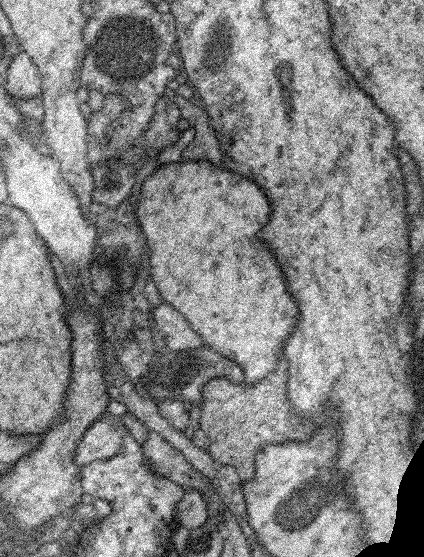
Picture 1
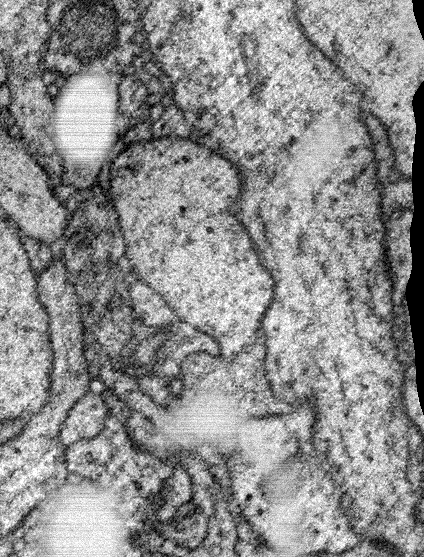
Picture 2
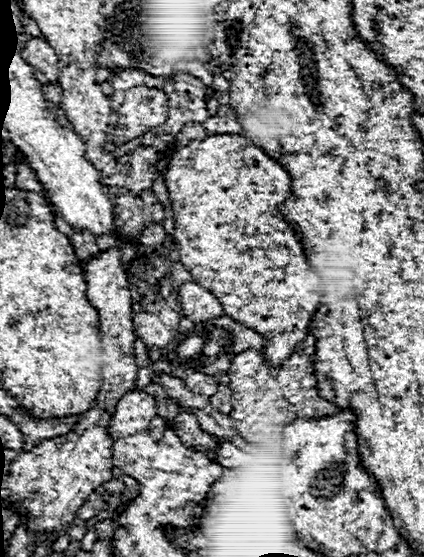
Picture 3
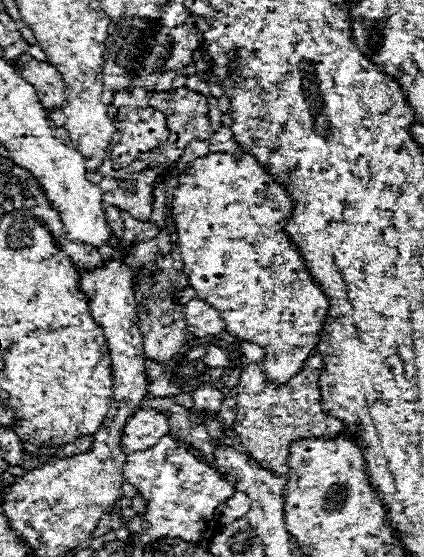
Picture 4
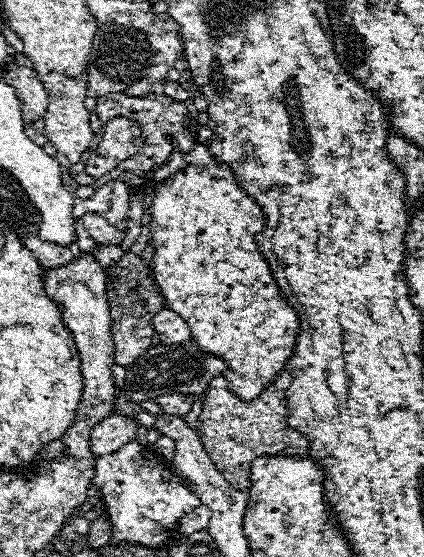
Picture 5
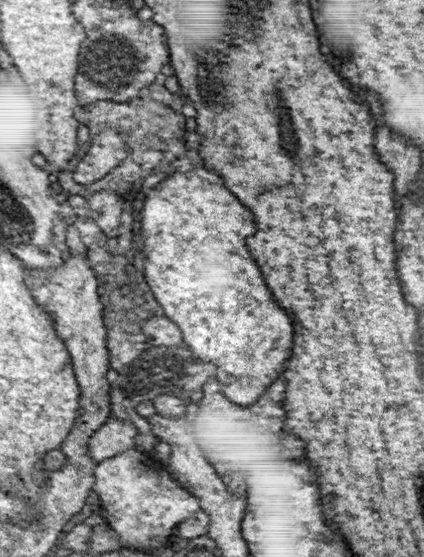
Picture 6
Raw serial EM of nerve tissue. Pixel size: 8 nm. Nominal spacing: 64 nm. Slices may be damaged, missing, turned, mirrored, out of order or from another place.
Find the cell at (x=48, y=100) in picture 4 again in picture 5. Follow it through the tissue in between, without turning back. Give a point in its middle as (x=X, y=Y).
(x=33, y=97)

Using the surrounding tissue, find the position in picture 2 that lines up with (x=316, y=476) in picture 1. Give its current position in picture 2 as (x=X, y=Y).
(x=299, y=447)

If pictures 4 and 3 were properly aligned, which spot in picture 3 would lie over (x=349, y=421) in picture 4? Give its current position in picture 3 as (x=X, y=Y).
(x=342, y=408)

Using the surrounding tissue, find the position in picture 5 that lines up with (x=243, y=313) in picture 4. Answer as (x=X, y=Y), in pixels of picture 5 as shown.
(x=213, y=324)

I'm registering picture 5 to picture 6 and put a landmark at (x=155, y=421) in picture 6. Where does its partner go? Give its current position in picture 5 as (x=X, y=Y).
(x=159, y=415)

